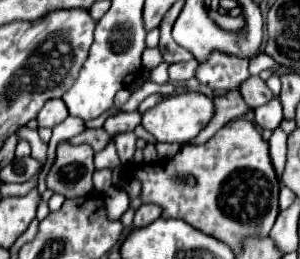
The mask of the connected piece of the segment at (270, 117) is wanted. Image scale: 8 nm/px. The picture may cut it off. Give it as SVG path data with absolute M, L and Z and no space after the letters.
M277 98L265 106L255 108L255 124L261 126L263 130L277 130L281 120L283 120L283 110L281 110L281 102Z

